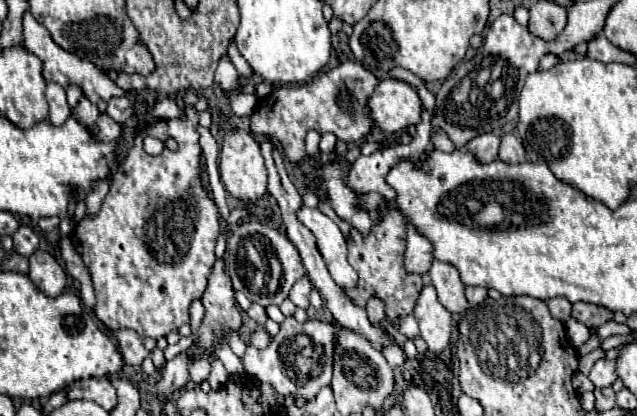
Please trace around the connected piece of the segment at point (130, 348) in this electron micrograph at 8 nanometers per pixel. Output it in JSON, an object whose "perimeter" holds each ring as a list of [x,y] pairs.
{"perimeter":[[[111,330],[111,334],[117,340],[117,346],[125,364],[141,366],[141,362],[149,356],[149,352],[143,346],[141,336],[135,334],[135,330]]]}

